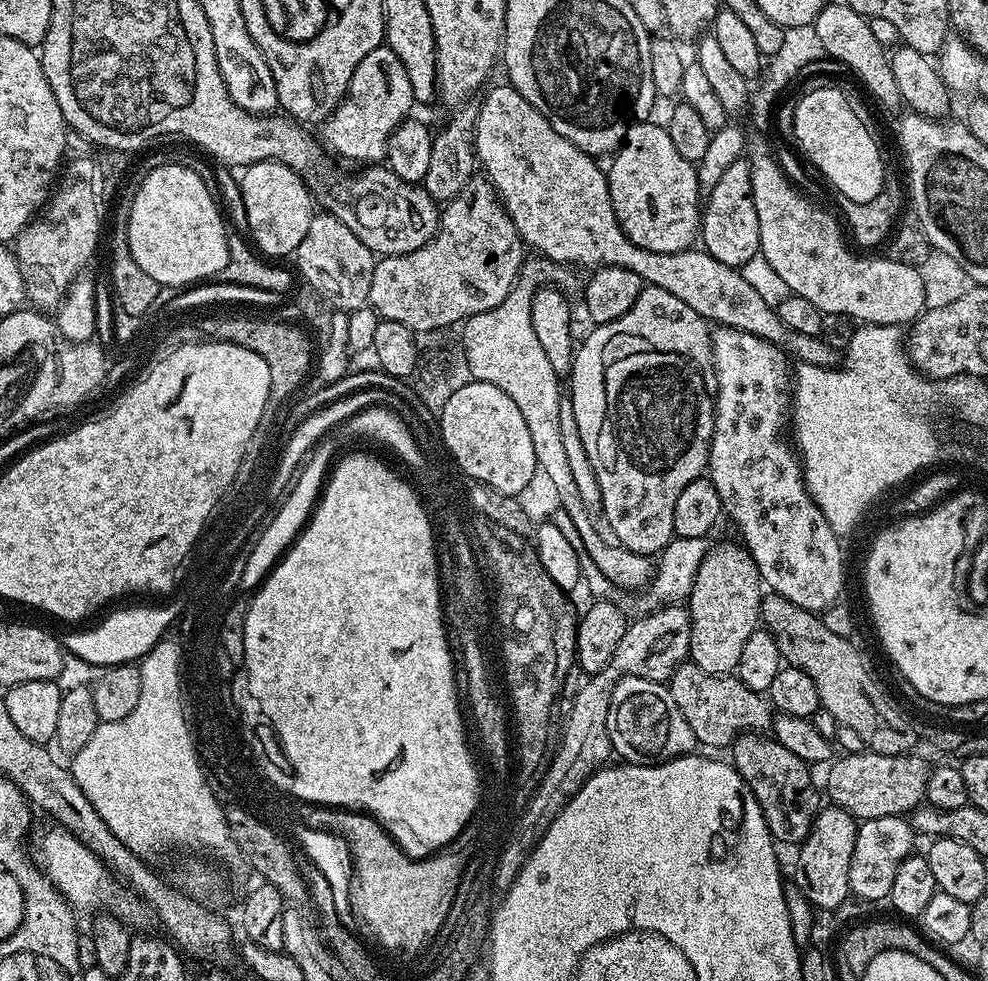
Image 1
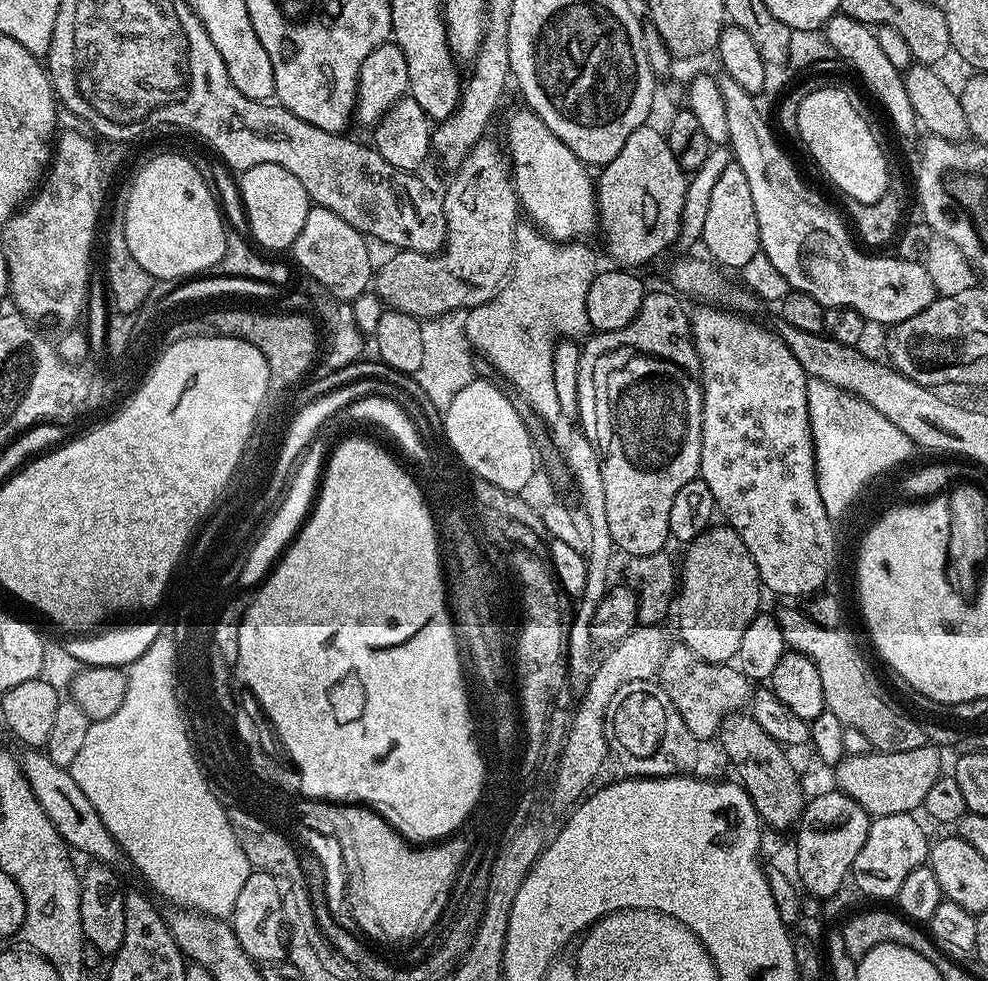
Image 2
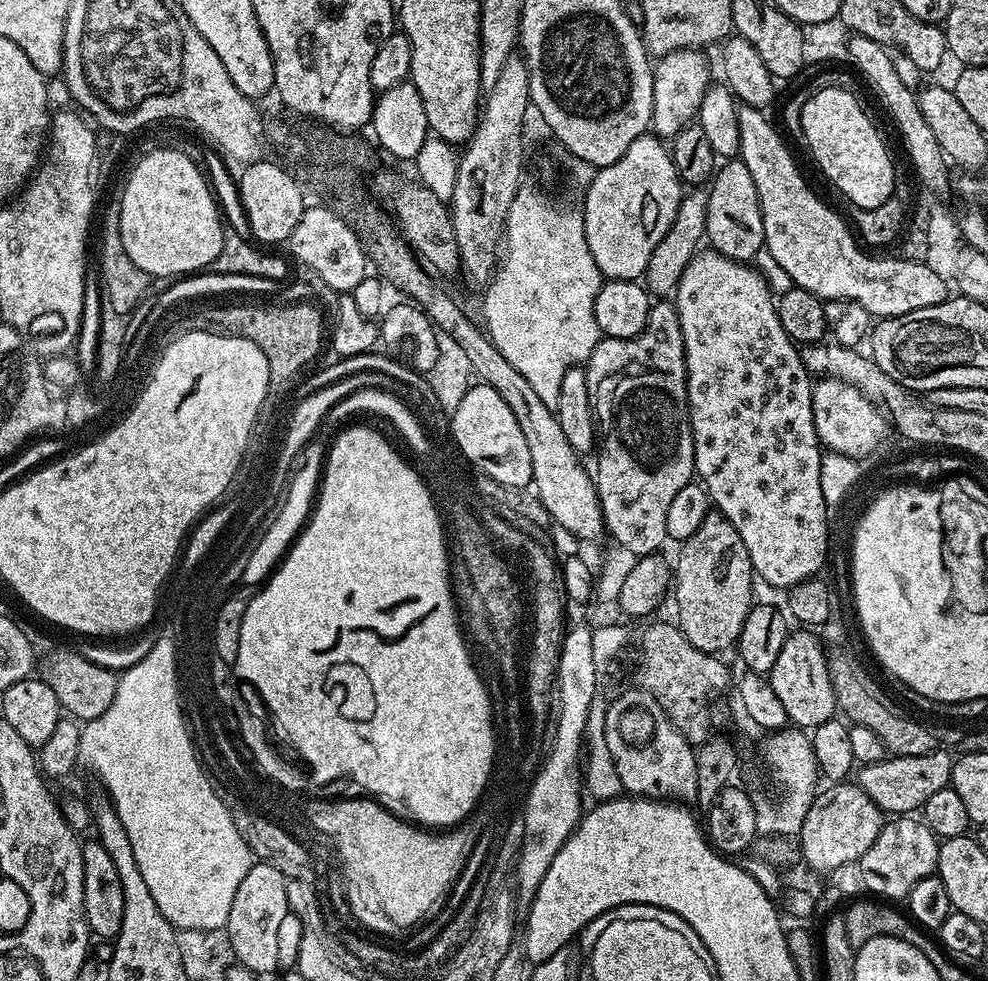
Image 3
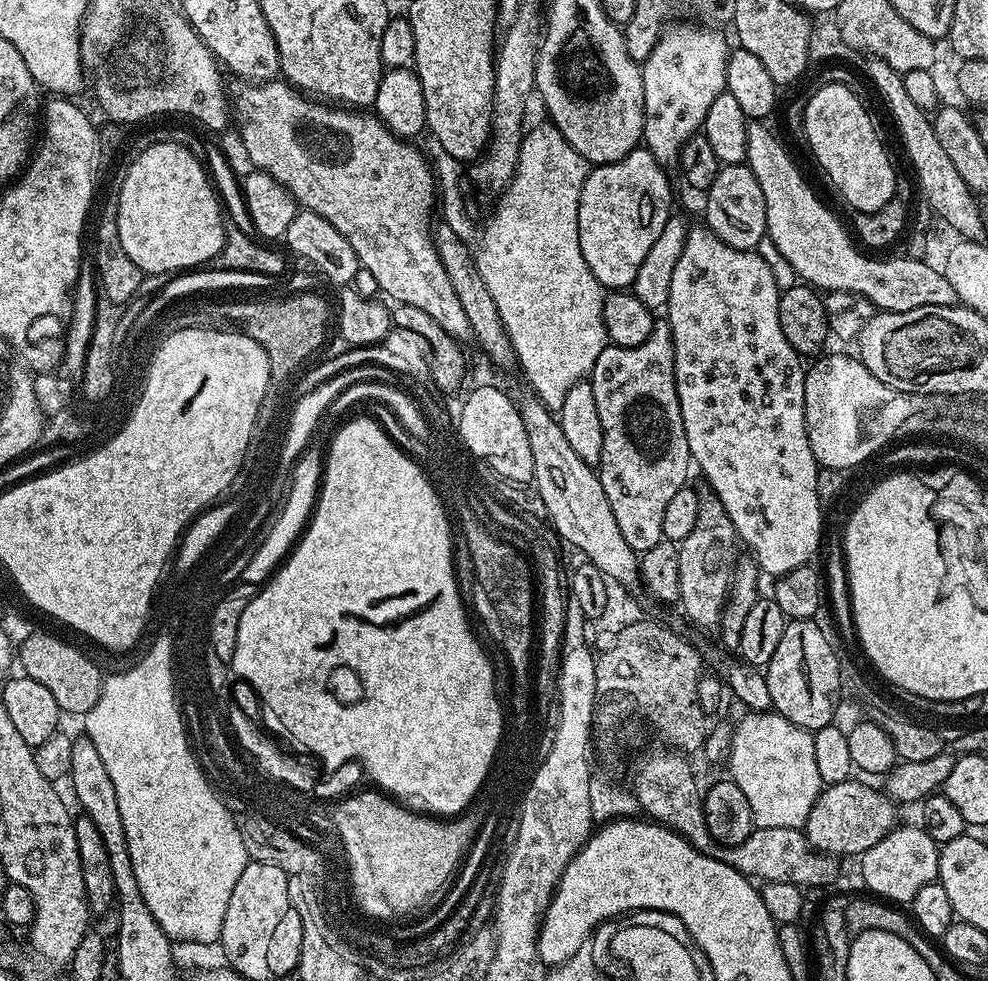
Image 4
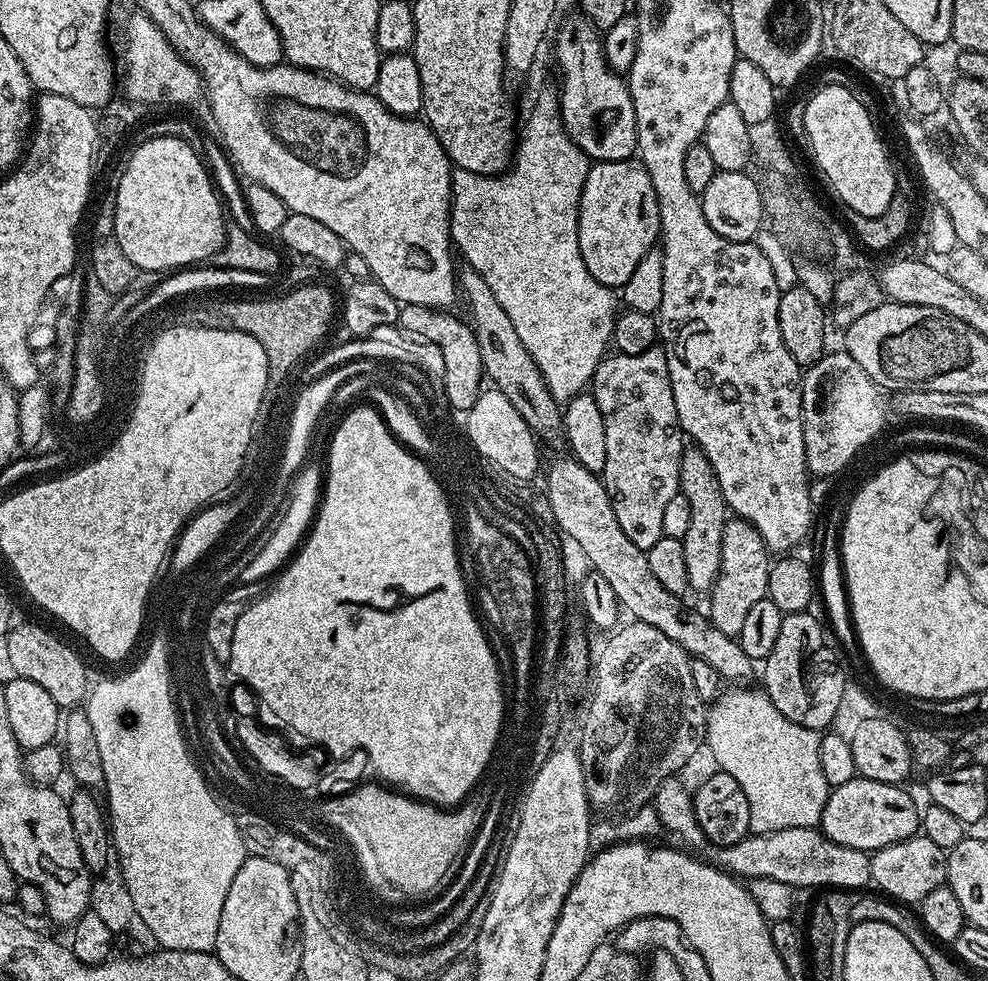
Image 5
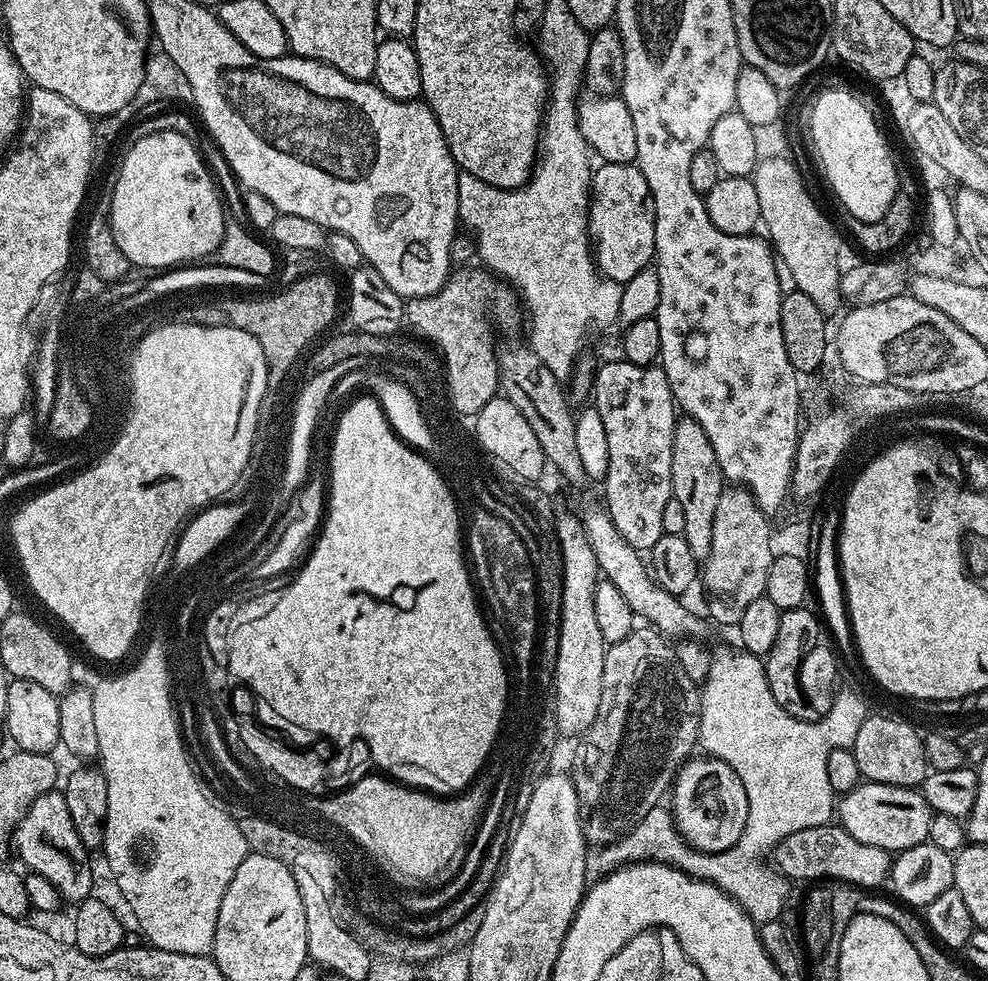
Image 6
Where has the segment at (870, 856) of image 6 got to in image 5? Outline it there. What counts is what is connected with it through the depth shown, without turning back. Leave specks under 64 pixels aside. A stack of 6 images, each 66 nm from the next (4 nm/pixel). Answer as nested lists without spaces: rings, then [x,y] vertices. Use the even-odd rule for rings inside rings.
[[[673,778],[664,780],[652,799],[652,807],[659,816],[663,831],[673,832],[680,840],[685,840],[689,844],[687,847],[693,853],[699,854],[705,861],[711,862],[717,868],[733,874],[738,878],[753,880],[773,880],[782,882],[786,886],[793,888],[812,887],[815,890],[857,890],[872,879],[872,861],[869,853],[859,852],[850,846],[842,846],[830,838],[826,838],[819,827],[814,828],[791,828],[790,830],[774,830],[766,834],[749,834],[744,839],[739,840],[731,846],[721,846],[713,844],[708,839],[702,828],[698,826],[696,817],[696,805],[691,795],[684,796],[684,788],[679,784],[679,779]]]

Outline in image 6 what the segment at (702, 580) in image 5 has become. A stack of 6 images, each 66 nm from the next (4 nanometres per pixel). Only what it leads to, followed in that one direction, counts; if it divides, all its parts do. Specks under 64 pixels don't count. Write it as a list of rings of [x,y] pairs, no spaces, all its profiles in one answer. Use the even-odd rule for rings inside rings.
[[[677,419],[676,429],[674,430],[674,450],[672,451],[672,498],[682,506],[686,521],[683,536],[689,543],[690,550],[697,562],[706,561],[710,554],[714,514],[718,511],[718,498],[722,498],[725,487],[726,481],[722,470],[716,464],[714,446],[710,446],[710,438],[706,438],[706,430],[702,430],[702,426],[698,426],[698,422],[693,420]]]

